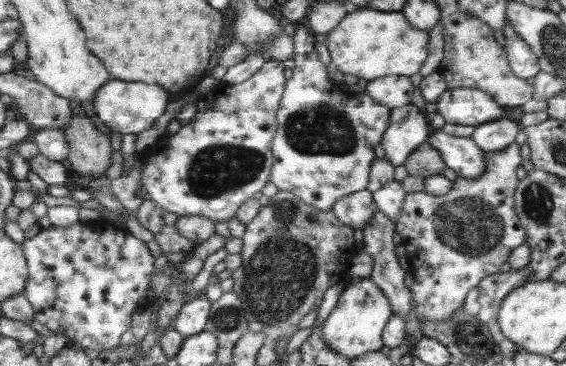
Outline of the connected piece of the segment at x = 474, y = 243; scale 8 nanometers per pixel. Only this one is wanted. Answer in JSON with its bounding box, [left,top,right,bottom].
[394,142,525,323]

